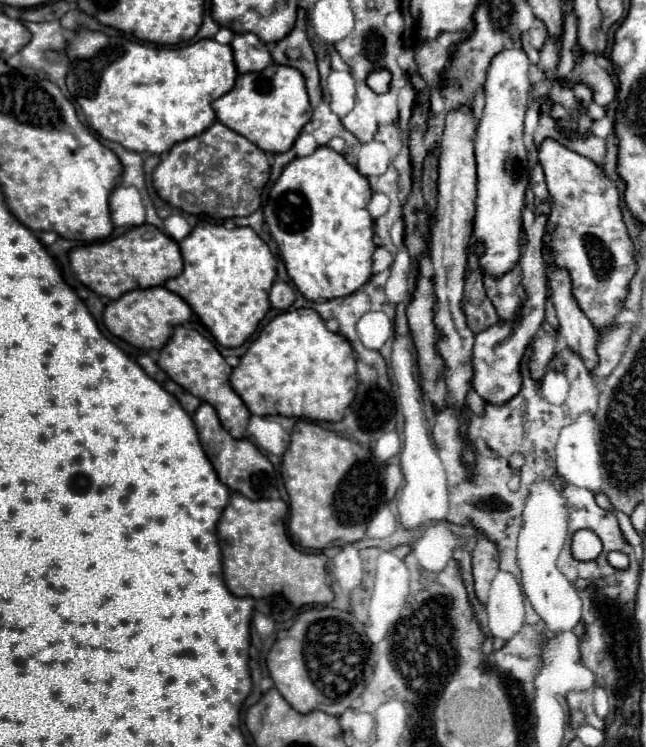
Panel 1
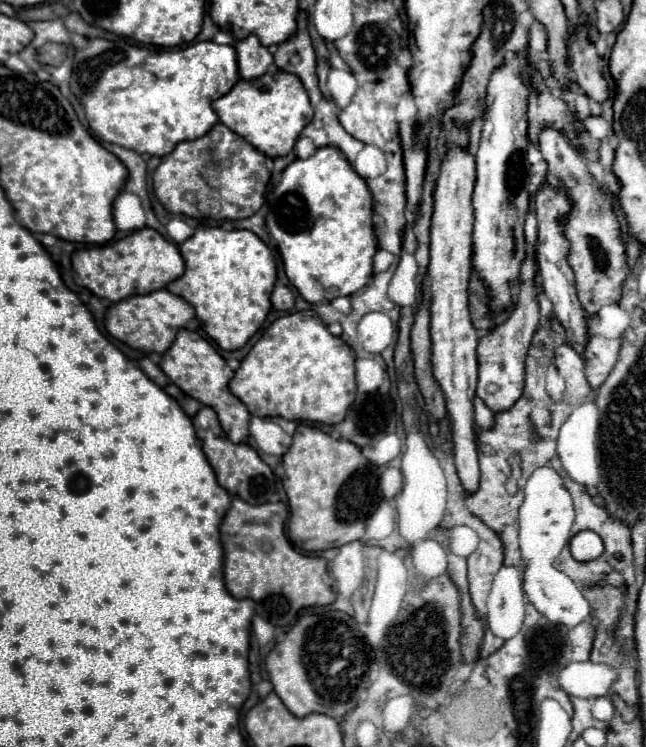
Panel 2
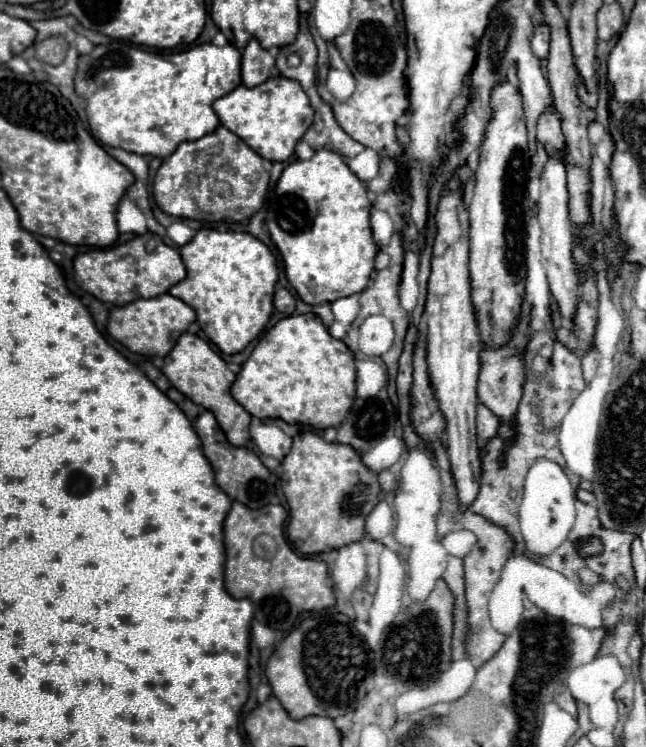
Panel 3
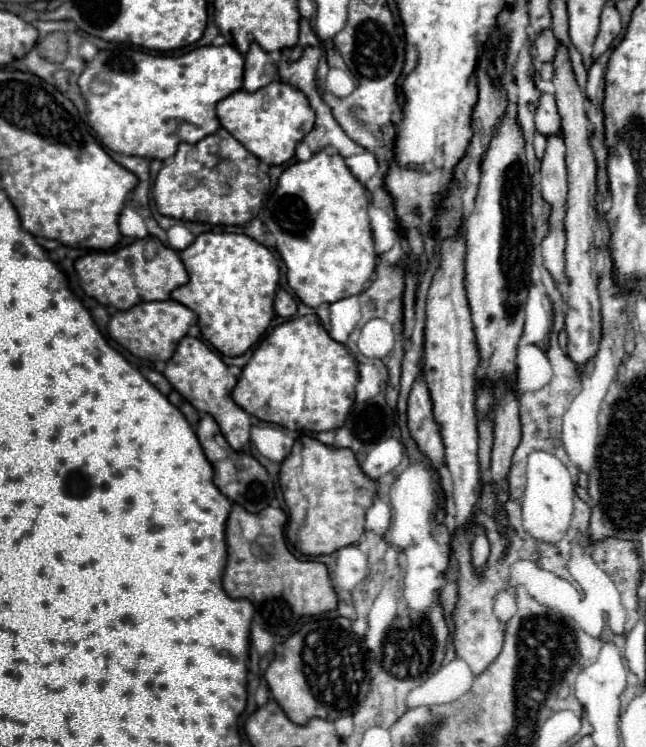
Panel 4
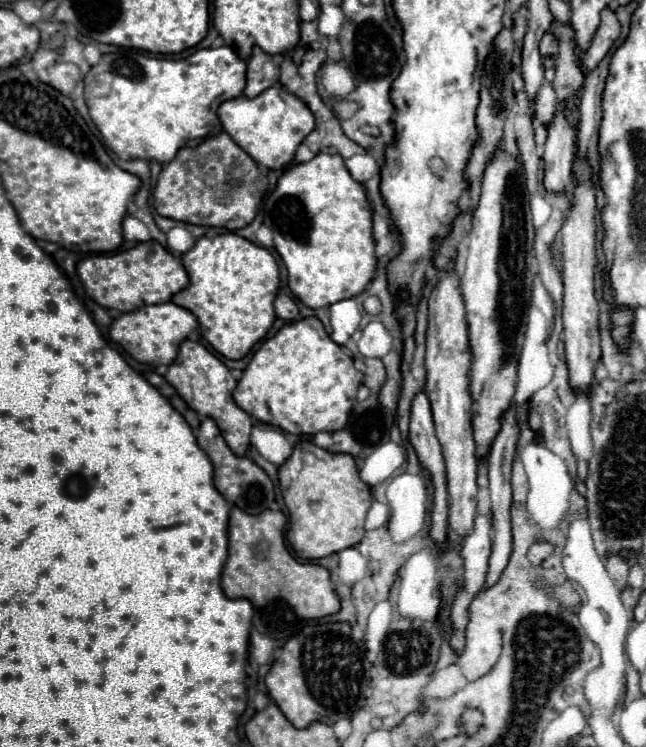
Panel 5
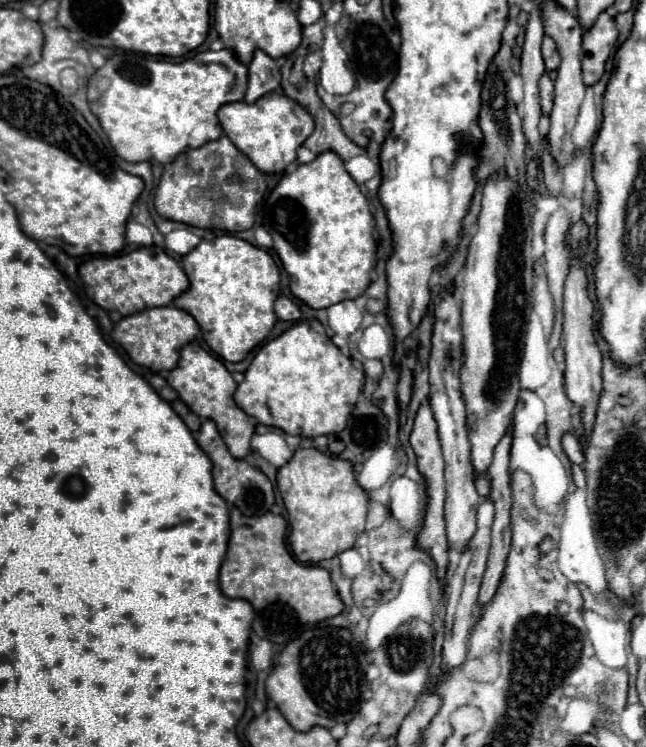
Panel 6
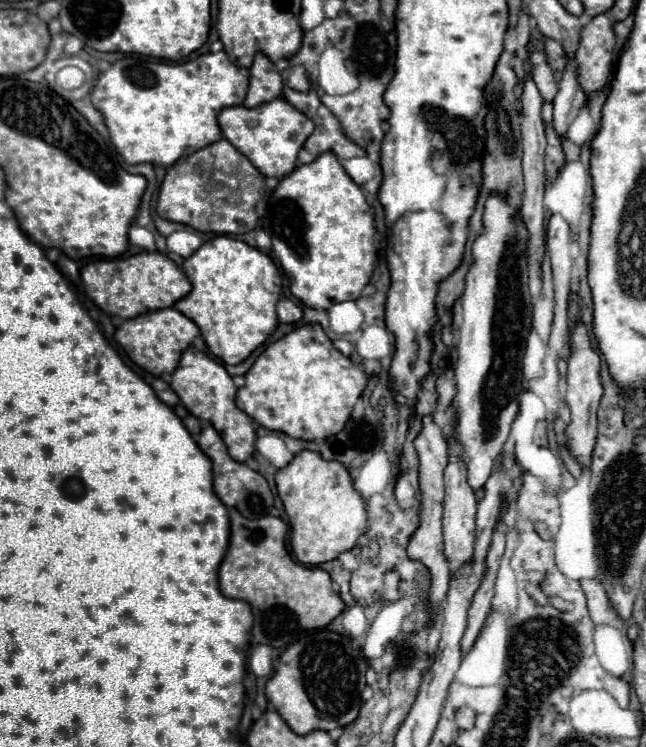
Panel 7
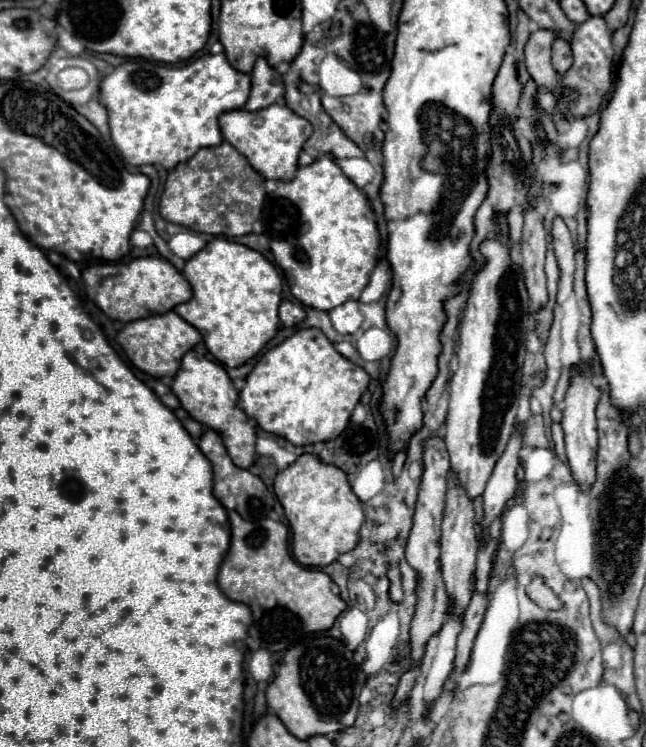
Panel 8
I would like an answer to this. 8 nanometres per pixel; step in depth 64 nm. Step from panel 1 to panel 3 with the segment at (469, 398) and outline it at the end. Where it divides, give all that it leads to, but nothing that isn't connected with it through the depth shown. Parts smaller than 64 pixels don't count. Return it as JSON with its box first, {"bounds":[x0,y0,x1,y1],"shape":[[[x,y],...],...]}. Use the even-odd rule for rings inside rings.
{"bounds":[476,404,500,442],"shape":[[[478,404],[476,428],[478,428],[478,438],[480,438],[480,442],[486,442],[486,440],[490,440],[492,436],[496,436],[498,426],[500,426],[500,420],[498,420],[484,404]]]}

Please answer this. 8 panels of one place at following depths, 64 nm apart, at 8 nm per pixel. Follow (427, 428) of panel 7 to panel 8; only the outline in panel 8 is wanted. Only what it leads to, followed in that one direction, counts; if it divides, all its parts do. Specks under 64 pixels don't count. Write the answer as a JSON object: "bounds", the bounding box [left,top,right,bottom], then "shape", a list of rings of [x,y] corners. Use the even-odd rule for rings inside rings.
{"bounds":[394,436,450,706],"shape":[[[430,436],[424,442],[424,472],[422,472],[422,482],[420,482],[420,494],[416,502],[416,514],[414,514],[414,526],[408,538],[406,546],[406,560],[412,568],[418,570],[420,574],[420,586],[418,586],[418,604],[416,604],[416,614],[412,620],[412,630],[410,630],[410,644],[412,644],[412,662],[414,666],[400,678],[396,696],[394,696],[394,706],[410,698],[410,692],[420,676],[420,662],[424,658],[424,648],[434,632],[440,630],[444,618],[446,618],[446,608],[448,608],[448,592],[442,580],[440,572],[440,524],[442,524],[442,512],[444,512],[444,498],[446,498],[446,476],[450,472],[450,460],[448,460],[448,450],[446,444],[440,436]]]}

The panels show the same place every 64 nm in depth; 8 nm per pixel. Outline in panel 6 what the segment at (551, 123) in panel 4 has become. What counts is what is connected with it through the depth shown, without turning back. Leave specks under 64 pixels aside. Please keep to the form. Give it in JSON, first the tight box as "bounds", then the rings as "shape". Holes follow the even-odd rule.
{"bounds":[540,74,554,114],"shape":[[[548,74],[542,76],[540,80],[540,108],[542,114],[550,114],[552,112],[552,102],[554,102],[554,82],[550,80]]]}

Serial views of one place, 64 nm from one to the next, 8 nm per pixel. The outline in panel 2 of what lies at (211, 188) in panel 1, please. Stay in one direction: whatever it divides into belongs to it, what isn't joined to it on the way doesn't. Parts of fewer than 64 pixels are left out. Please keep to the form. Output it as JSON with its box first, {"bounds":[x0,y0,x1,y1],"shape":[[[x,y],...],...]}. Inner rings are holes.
{"bounds":[152,122,270,220],"shape":[[[218,122],[202,138],[180,142],[168,156],[164,156],[152,180],[158,200],[172,214],[238,220],[260,210],[270,170],[266,168],[266,156],[262,152]]]}

